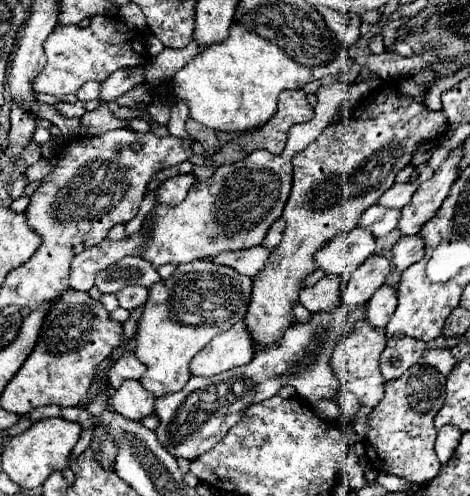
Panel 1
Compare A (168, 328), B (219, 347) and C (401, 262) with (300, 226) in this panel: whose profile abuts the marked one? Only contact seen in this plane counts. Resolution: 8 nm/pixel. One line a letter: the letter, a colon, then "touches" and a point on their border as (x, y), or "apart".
A: touches (249, 299)
B: touches (250, 335)
C: apart

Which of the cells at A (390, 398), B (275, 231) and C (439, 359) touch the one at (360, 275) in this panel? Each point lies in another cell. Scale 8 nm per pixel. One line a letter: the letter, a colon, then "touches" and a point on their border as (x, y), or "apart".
A: apart
B: apart
C: apart

